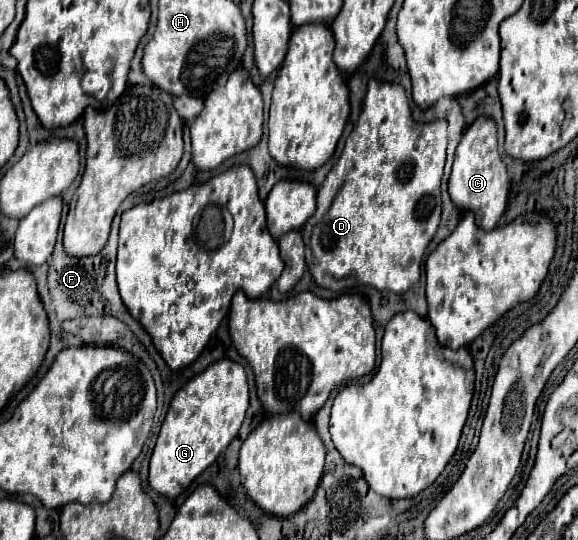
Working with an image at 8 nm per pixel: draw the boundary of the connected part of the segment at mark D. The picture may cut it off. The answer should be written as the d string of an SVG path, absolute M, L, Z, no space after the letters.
M370 79L368 83L368 93L364 99L364 107L362 107L362 115L354 127L354 131L350 133L350 137L346 139L344 151L340 155L340 159L336 161L336 165L330 169L330 173L326 175L324 183L318 189L318 207L316 213L306 221L304 229L302 229L302 237L304 243L310 247L310 273L314 277L314 281L320 287L328 287L328 289L344 289L350 287L354 283L362 283L362 285L370 285L374 289L380 291L392 291L392 293L404 293L408 291L418 279L420 279L420 261L424 257L424 249L428 247L430 239L434 237L438 223L440 223L440 213L442 213L442 199L440 199L440 179L442 179L442 169L444 169L444 161L446 161L446 143L448 143L448 135L446 135L448 123L444 119L432 121L432 123L416 123L412 119L412 111L404 93L402 85L396 83L388 83L388 81L378 81L378 79Z

